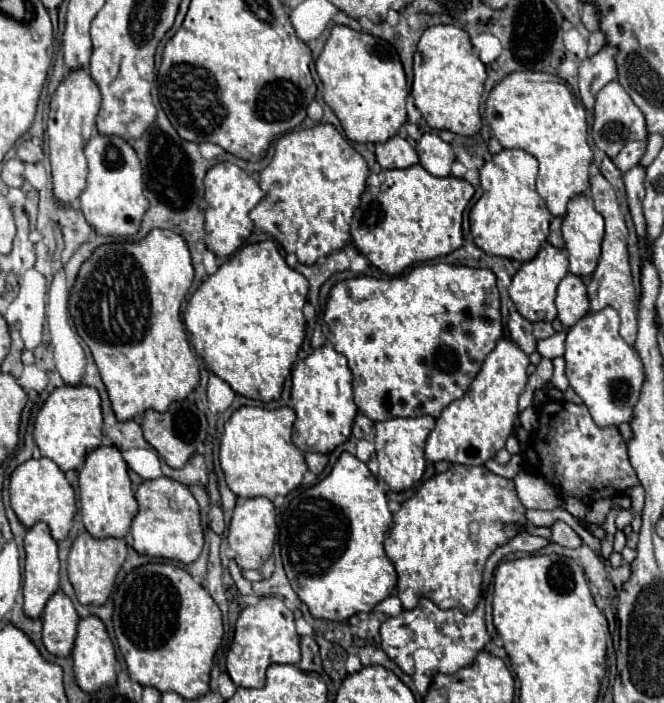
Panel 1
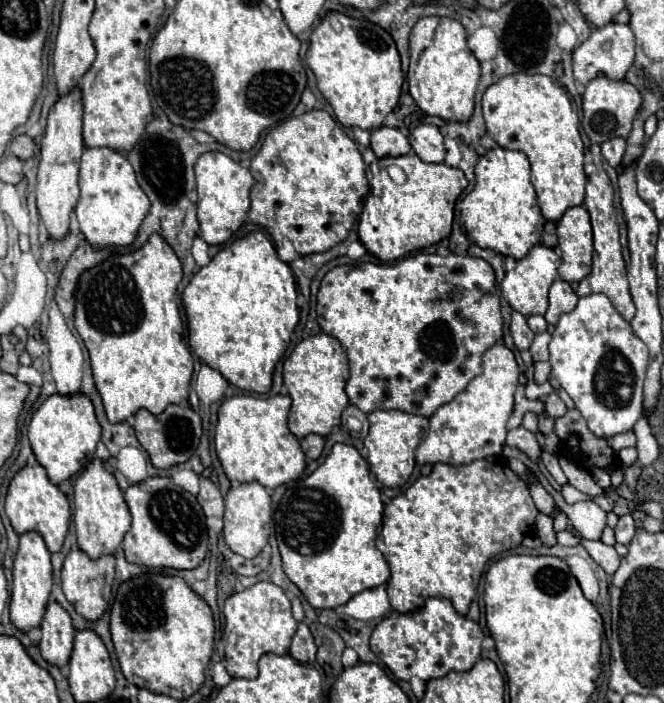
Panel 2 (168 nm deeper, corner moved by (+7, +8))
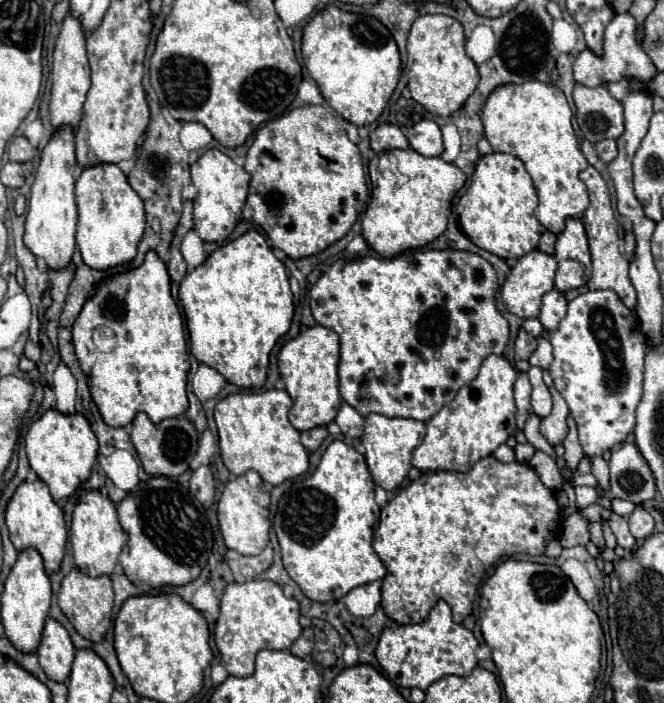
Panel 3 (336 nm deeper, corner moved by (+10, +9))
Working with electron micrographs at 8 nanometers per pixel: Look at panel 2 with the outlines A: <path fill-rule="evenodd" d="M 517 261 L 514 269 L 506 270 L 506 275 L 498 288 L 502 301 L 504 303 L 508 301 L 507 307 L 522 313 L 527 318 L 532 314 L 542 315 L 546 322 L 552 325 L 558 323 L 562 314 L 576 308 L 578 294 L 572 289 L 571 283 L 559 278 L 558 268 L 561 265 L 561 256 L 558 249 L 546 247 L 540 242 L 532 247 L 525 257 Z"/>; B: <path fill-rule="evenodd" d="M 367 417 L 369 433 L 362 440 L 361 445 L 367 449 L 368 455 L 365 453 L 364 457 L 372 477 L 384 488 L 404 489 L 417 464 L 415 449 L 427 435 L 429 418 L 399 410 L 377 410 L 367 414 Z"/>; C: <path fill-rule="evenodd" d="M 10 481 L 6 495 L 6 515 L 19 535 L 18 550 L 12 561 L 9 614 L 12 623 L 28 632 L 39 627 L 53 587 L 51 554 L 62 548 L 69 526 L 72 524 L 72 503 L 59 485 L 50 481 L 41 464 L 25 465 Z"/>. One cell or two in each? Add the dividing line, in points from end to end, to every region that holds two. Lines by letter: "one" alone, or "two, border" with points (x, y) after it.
A: two, border (559, 278), (549, 287), (548, 305), (544, 315)
B: one
C: two, border (19, 536), (28, 530), (35, 530), (42, 537), (45, 546), (51, 553)

